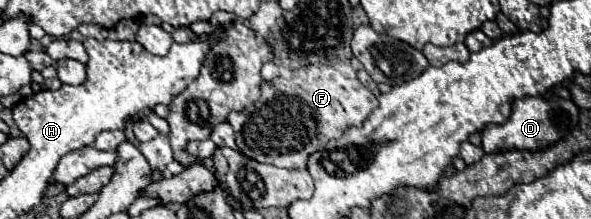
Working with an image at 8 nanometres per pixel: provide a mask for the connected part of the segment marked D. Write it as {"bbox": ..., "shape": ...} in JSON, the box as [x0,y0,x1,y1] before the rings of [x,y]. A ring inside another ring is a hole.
{"bbox":[481,98,561,154],"shape":[[[521,98],[513,104],[513,114],[505,124],[487,124],[481,132],[483,138],[483,150],[485,154],[493,152],[505,152],[505,150],[527,150],[527,152],[537,152],[543,148],[549,148],[561,138],[559,128],[551,122],[551,102],[545,98]]]}

